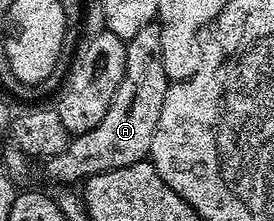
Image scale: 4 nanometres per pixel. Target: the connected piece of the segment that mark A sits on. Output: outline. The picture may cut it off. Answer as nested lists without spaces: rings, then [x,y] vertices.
[[[146,24],[126,43],[126,73],[106,117],[86,133],[69,138],[66,149],[43,164],[44,171],[56,185],[80,185],[91,175],[106,173],[110,169],[122,169],[126,165],[145,162],[149,158],[154,141],[154,129],[158,129],[158,117],[162,113],[162,101],[170,80],[162,65],[162,44],[159,40],[160,24]]]

